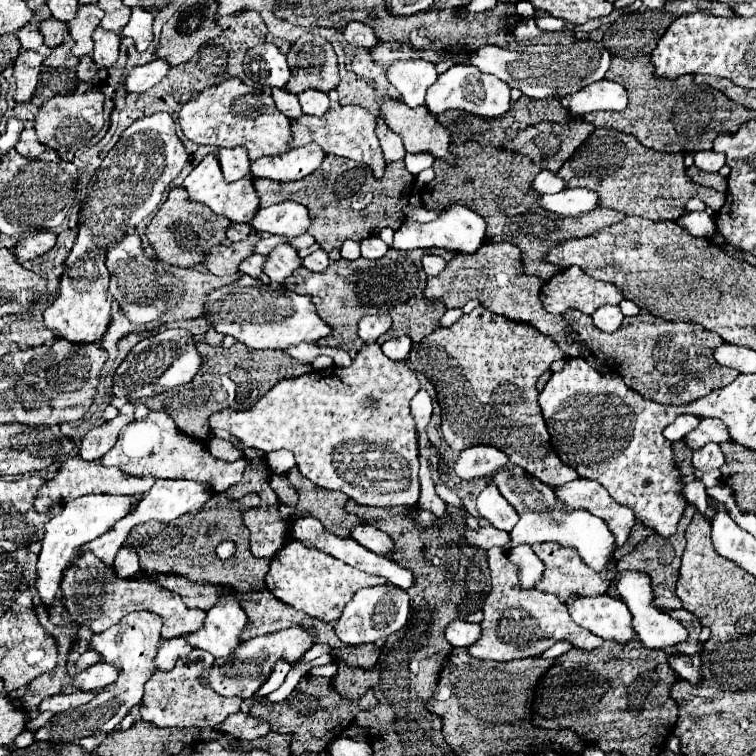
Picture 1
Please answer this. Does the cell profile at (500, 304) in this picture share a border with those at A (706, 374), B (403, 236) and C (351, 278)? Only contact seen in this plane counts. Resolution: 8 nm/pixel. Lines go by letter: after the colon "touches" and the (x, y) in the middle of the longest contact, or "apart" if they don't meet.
A: touches (577, 334)
B: touches (472, 252)
C: touches (435, 297)

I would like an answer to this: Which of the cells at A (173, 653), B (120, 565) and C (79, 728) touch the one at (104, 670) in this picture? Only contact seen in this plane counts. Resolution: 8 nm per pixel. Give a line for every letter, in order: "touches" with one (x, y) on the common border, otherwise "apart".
A: apart
B: apart
C: touches (117, 677)

